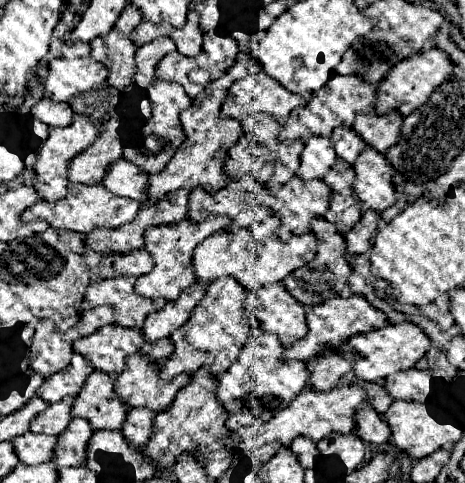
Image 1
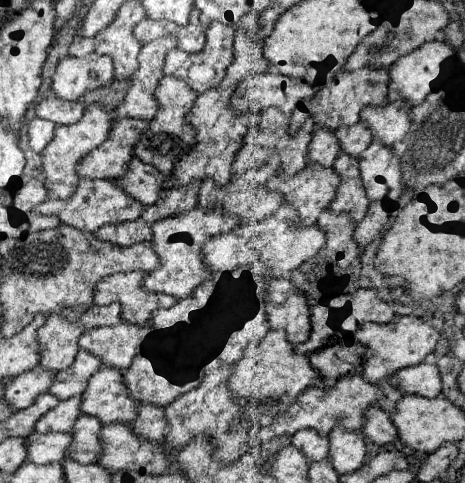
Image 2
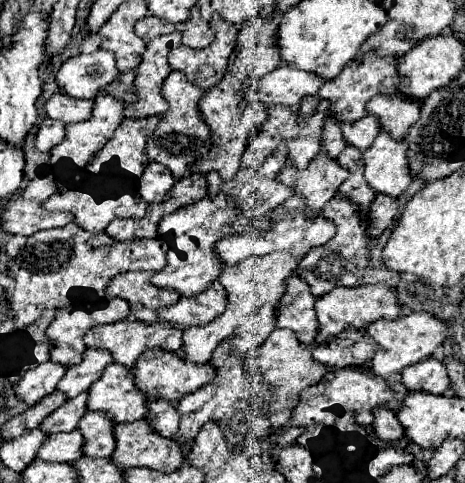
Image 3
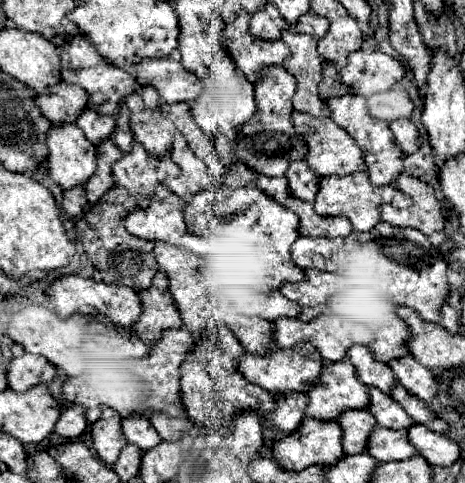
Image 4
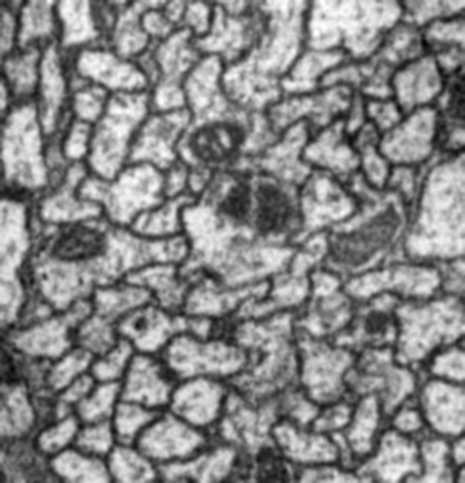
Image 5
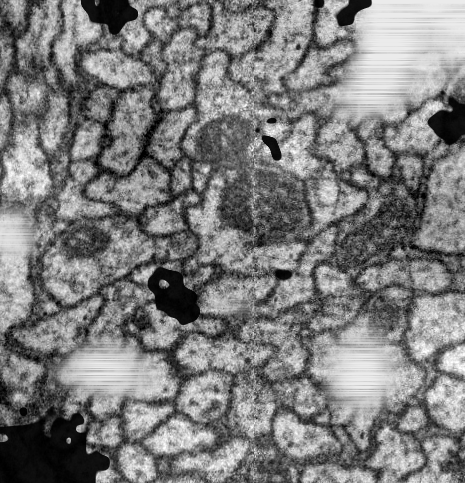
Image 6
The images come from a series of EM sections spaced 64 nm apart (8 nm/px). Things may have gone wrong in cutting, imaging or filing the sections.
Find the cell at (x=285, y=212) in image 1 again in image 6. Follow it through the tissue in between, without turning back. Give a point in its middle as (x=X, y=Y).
(x=336, y=141)

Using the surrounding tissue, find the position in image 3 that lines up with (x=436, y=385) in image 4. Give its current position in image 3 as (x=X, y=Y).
(x=28, y=385)

